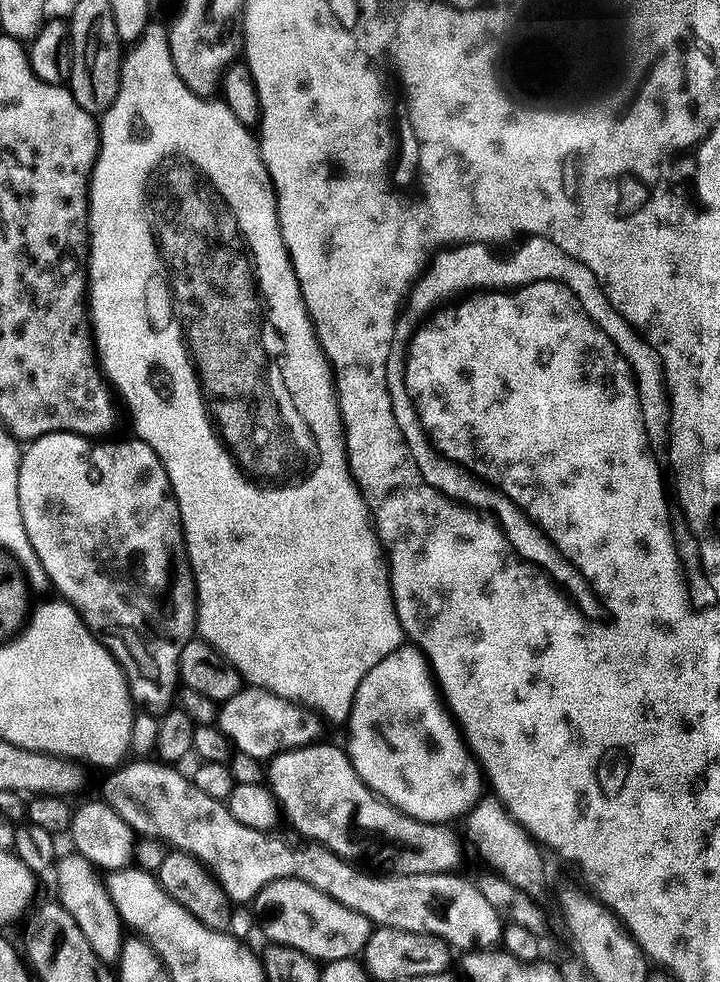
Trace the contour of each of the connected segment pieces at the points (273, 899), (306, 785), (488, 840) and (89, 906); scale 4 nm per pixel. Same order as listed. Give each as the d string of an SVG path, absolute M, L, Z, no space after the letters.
M293 876L278 878L262 886L255 900L251 901L250 908L255 923L258 928L260 924L271 943L293 947L317 962L359 957L374 927L366 914L358 914L358 910L342 906L342 902L330 898L330 894L310 886L310 882L295 880Z
M317 742L308 744L305 748L295 748L289 752L279 752L277 756L271 757L270 763L266 768L266 784L273 796L276 797L277 805L282 813L283 819L289 820L302 835L305 841L315 842L322 848L329 848L336 855L349 862L364 862L360 860L368 860L372 856L371 867L379 870L384 874L395 874L405 876L406 874L434 874L435 872L451 872L459 869L460 864L460 840L456 837L455 827L449 826L447 823L425 824L422 820L416 820L413 816L407 816L405 812L399 812L392 805L387 804L385 800L380 799L376 793L371 792L365 784L360 780L360 775L354 770L352 759L348 756L347 751L343 747L335 748L332 744L324 744L325 742Z
M494 794L481 795L480 800L466 817L468 836L491 871L510 882L515 888L521 888L529 894L544 880L544 856L541 845L506 810L506 806Z
M75 850L69 853L69 856L61 855L56 861L55 899L70 914L70 918L78 922L78 930L82 930L86 942L90 942L90 950L94 950L94 954L98 954L98 958L104 964L115 965L120 959L120 947L126 934L126 925L120 919L118 910L110 898L105 881L96 865L91 864L85 856L81 856Z

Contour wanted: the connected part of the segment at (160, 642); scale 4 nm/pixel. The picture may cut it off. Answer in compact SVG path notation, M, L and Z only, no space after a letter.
M47 432L45 436L39 436L38 439L31 441L20 453L20 465L18 466L18 506L22 510L22 522L26 526L26 534L30 538L30 546L34 546L34 550L38 554L38 558L42 562L42 566L46 570L51 587L56 587L62 595L65 596L67 603L75 608L76 613L82 617L84 624L90 630L96 628L104 628L104 636L102 635L102 643L108 649L111 659L119 664L123 670L125 678L128 679L128 691L131 699L137 705L145 704L148 708L167 709L173 703L174 697L178 692L178 681L180 679L180 655L186 646L188 640L193 639L194 633L197 631L196 626L196 579L192 576L192 567L188 565L188 551L184 545L184 527L180 521L180 511L178 510L178 502L176 495L172 489L170 478L166 474L166 470L162 466L160 456L150 447L146 441L139 438L131 438L132 440L116 440L113 444L104 444L108 442L93 442L89 437L79 436L77 432Z

